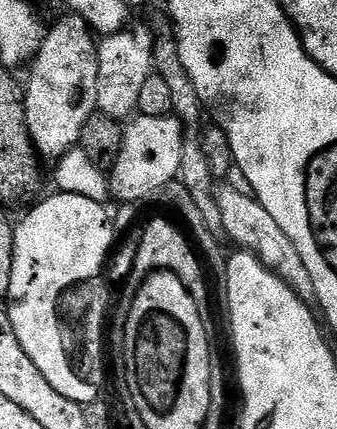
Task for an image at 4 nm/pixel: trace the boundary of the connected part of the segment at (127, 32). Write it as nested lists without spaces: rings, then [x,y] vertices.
[[[147,24],[137,29],[125,27],[118,33],[109,33],[98,45],[98,99],[97,110],[117,119],[131,118],[138,107],[138,95],[146,79],[154,76],[152,64],[152,30]]]

